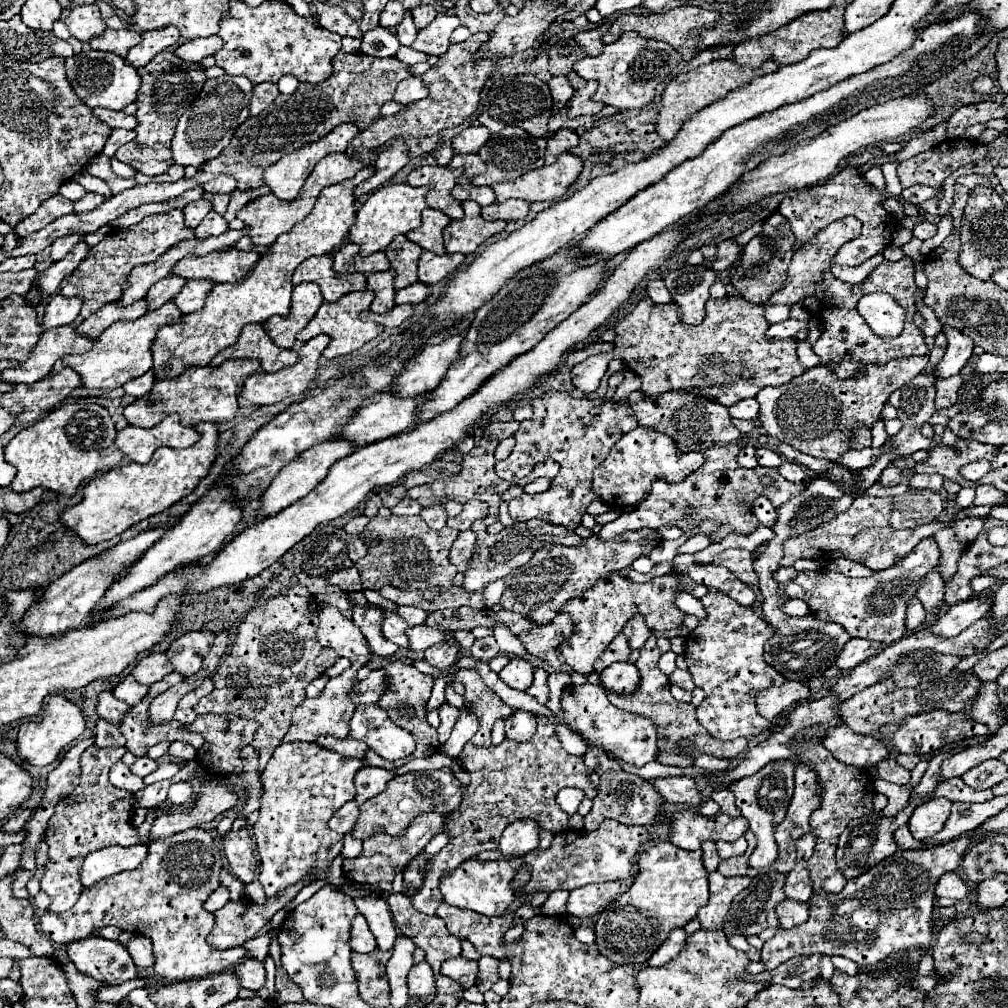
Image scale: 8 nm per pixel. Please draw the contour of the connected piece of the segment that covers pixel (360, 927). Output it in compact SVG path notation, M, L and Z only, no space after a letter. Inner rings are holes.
M357 914L353 928L351 928L351 950L353 952L373 952L377 948L377 940L373 938L367 920Z

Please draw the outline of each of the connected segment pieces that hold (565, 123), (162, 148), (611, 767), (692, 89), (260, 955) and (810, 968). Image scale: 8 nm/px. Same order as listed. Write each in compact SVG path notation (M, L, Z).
M563 108L563 110L559 110L559 114L551 116L551 120L549 120L549 134L555 134L555 132L561 130L561 128L577 130L577 128L583 126L583 124L585 124L583 118L575 118L575 120L571 120L571 118L567 116L567 110Z
M163 50L159 52L149 64L141 66L139 70L141 76L141 88L135 98L135 140L131 140L127 146L121 146L115 154L119 162L129 164L133 170L155 176L163 174L171 164L171 138L175 134L177 120L181 118L183 110L191 102L195 102L195 96L201 94L203 82L207 80L205 68L197 62L183 62L181 58L175 58L173 50Z
M589 748L583 756L585 766L595 770L595 774L599 774L601 782L599 782L599 794L593 800L593 808L591 812L583 818L585 822L585 830L593 832L599 828L599 824L607 818L613 818L621 824L641 824L641 826L651 826L657 822L657 818L661 816L661 808L665 798L655 790L655 786L649 780L643 780L635 774L627 774L621 764L613 758L609 758L601 748Z
M715 60L711 64L689 70L687 74L669 82L667 88L663 90L659 116L657 116L657 134L661 138L665 138L667 142L673 140L675 134L681 130L683 122L687 122L687 118L691 118L691 114L703 110L705 106L709 106L717 100L723 100L729 92L737 90L743 84L751 84L755 78L759 78L763 74L773 74L777 68L779 68L779 64L775 64L775 62L765 62L759 68L747 68L747 66L739 66L735 60Z
M265 932L265 934L249 940L249 942L245 944L247 956L253 956L253 958L257 958L259 962L263 962L265 956L269 954L269 944L271 944L271 932Z
M819 954L803 956L803 958L791 958L771 972L765 970L757 976L751 976L751 980L763 980L763 982L769 982L769 984L783 984L783 986L789 986L789 988L797 988L803 980L819 976L821 958L823 956L819 956Z

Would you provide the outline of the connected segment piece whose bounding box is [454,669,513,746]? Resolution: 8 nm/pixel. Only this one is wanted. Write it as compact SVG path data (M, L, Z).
M473 669L459 670L454 677L455 682L461 682L465 686L465 708L469 708L479 718L479 730L471 738L475 746L491 746L491 728L495 720L507 718L513 714L511 708L507 708L501 698L491 692L481 676Z

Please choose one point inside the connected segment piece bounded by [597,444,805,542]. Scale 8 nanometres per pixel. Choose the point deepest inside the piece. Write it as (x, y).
(721, 490)

